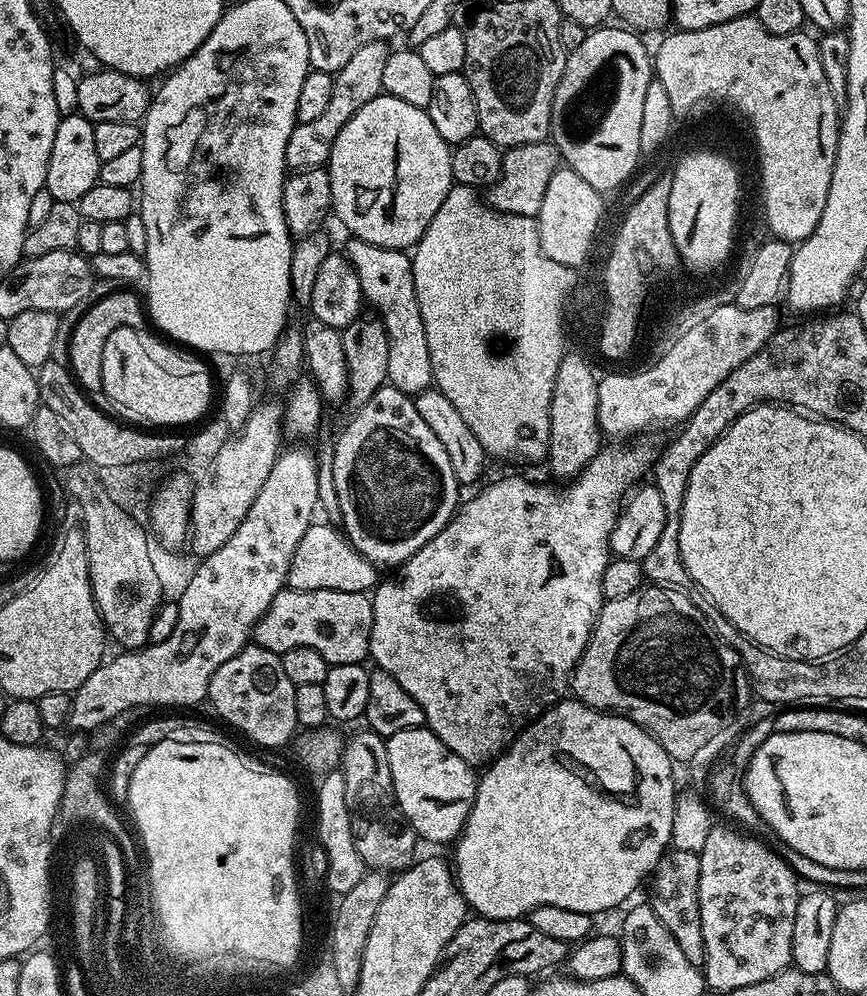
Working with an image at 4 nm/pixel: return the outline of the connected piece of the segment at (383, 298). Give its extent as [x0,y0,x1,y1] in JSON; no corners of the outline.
[346,238,433,396]

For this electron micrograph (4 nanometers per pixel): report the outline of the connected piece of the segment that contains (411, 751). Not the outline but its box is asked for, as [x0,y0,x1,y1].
[386,726,477,841]

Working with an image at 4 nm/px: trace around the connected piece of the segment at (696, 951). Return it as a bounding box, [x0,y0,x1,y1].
[650,848,706,966]

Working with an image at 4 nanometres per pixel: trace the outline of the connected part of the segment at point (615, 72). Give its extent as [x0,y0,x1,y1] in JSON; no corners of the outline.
[550,27,654,194]

